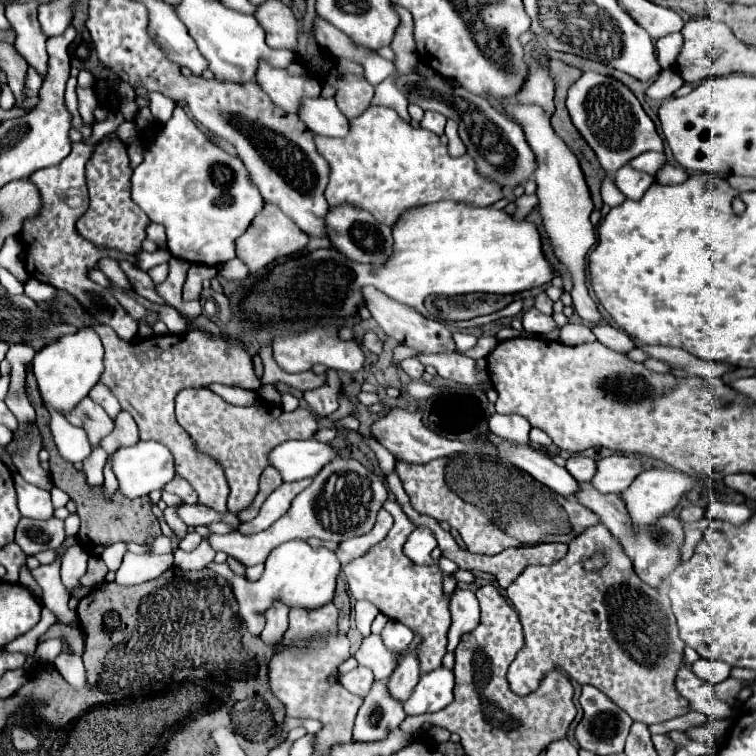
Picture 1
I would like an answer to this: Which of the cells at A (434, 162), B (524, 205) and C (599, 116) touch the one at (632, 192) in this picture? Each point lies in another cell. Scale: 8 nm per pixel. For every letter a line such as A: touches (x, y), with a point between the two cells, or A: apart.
A: apart
B: apart
C: touches (619, 168)

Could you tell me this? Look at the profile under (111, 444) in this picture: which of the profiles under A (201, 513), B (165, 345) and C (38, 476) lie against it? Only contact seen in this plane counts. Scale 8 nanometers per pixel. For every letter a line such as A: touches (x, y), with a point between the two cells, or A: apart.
A: apart
B: touches (133, 420)
C: apart

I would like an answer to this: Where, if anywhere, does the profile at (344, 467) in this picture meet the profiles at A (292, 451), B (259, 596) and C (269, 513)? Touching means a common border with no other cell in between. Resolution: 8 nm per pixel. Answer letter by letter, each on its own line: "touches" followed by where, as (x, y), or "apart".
A: touches (325, 465)
B: touches (282, 544)
C: touches (279, 517)

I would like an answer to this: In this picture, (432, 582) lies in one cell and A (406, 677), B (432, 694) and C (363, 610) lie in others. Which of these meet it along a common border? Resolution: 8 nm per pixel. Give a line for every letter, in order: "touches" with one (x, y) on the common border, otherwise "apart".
A: touches (418, 661)
B: touches (431, 670)
C: touches (370, 602)

